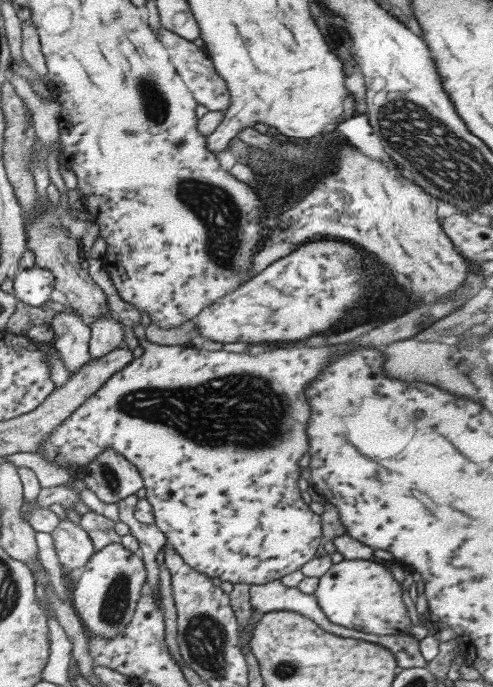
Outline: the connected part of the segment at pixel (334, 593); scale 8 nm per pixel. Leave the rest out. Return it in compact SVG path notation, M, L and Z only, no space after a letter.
M345 560L332 564L325 574L321 575L317 580L317 588L315 589L315 598L319 609L324 616L332 623L343 628L353 629L373 634L377 636L411 636L408 627L411 624L406 616L405 605L401 600L401 588L391 576L389 569L377 560Z

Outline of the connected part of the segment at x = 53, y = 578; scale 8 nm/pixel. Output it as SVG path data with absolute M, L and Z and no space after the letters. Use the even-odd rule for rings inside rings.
M35 532L35 545L37 545L37 555L39 563L49 576L49 583L55 590L57 596L61 599L68 598L68 589L66 589L61 578L60 564L56 558L52 538L49 533Z

